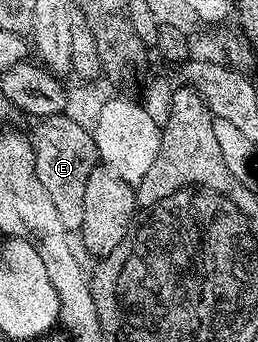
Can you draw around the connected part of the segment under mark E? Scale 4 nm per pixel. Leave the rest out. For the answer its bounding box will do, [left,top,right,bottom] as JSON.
[36,114,98,233]

